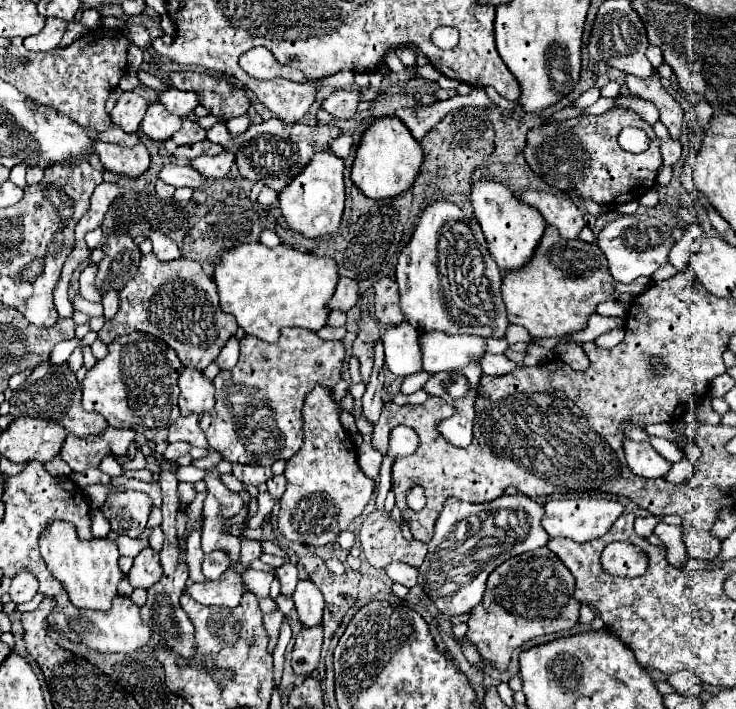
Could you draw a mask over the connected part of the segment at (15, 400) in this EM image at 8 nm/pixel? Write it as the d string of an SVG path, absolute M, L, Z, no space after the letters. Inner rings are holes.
M44 361L32 371L32 375L24 381L24 385L20 385L12 393L12 399L8 403L10 403L12 417L38 415L40 419L62 423L70 433L74 433L78 437L102 433L102 429L108 425L106 419L102 419L102 415L82 411L80 399L82 399L82 387L76 379L76 373L72 373L72 369L70 369L70 363L56 365L52 361ZM50 415L58 415L58 417L50 417Z

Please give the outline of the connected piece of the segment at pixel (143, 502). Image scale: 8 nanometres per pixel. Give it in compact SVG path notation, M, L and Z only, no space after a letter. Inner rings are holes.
M116 491L110 493L104 503L104 515L110 521L112 531L136 539L148 521L152 499L140 491Z

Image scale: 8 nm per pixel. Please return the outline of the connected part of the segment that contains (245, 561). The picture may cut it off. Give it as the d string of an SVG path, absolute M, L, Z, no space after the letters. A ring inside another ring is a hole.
M242 537L242 551L240 551L238 565L242 565L242 569L250 569L250 561L260 559L260 555L262 555L260 541L252 541L252 539Z

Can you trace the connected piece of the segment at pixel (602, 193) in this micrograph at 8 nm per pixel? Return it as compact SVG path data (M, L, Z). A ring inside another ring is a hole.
M610 109L602 115L580 115L566 121L552 121L532 129L526 137L524 157L530 169L540 175L552 189L590 199L600 205L620 205L640 199L648 193L662 165L660 141L654 129L640 119L632 109ZM624 127L638 127L650 137L650 147L644 153L628 153L618 145L618 135Z

